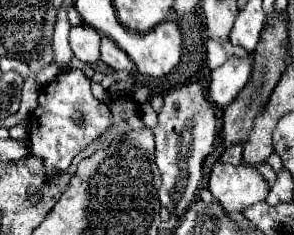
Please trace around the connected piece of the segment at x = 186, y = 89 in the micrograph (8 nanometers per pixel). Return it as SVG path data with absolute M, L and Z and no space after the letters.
M185 83L181 87L165 93L165 103L163 103L163 109L159 111L159 123L153 129L153 135L155 135L155 145L157 145L157 151L155 151L157 167L159 167L159 173L161 173L161 179L163 179L163 183L159 187L159 201L161 201L161 205L165 205L169 209L169 213L181 217L187 211L187 207L191 205L195 191L199 189L199 183L201 183L201 177L203 177L203 161L211 153L215 137L217 137L215 109L207 101L205 89L193 87L193 83Z

